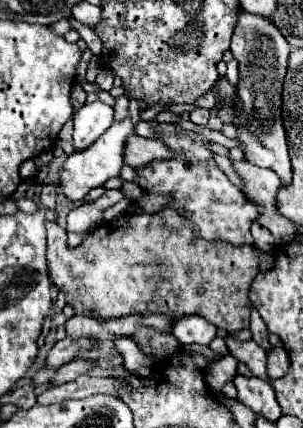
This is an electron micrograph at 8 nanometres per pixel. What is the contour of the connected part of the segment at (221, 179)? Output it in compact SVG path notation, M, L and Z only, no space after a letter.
M159 124L157 126L157 140L161 140L169 150L171 150L171 158L169 160L153 160L151 164L137 168L137 184L145 190L145 196L139 198L135 204L145 212L145 214L159 214L165 208L173 208L179 212L179 216L187 218L193 226L193 232L203 238L203 240L211 240L211 242L227 242L233 246L241 246L241 244L253 244L253 236L249 232L251 222L257 218L257 208L255 204L251 204L247 200L247 196L235 188L229 178L223 174L223 170L217 166L213 152L207 146L207 138L203 138L199 132L189 132L183 130L179 124Z

